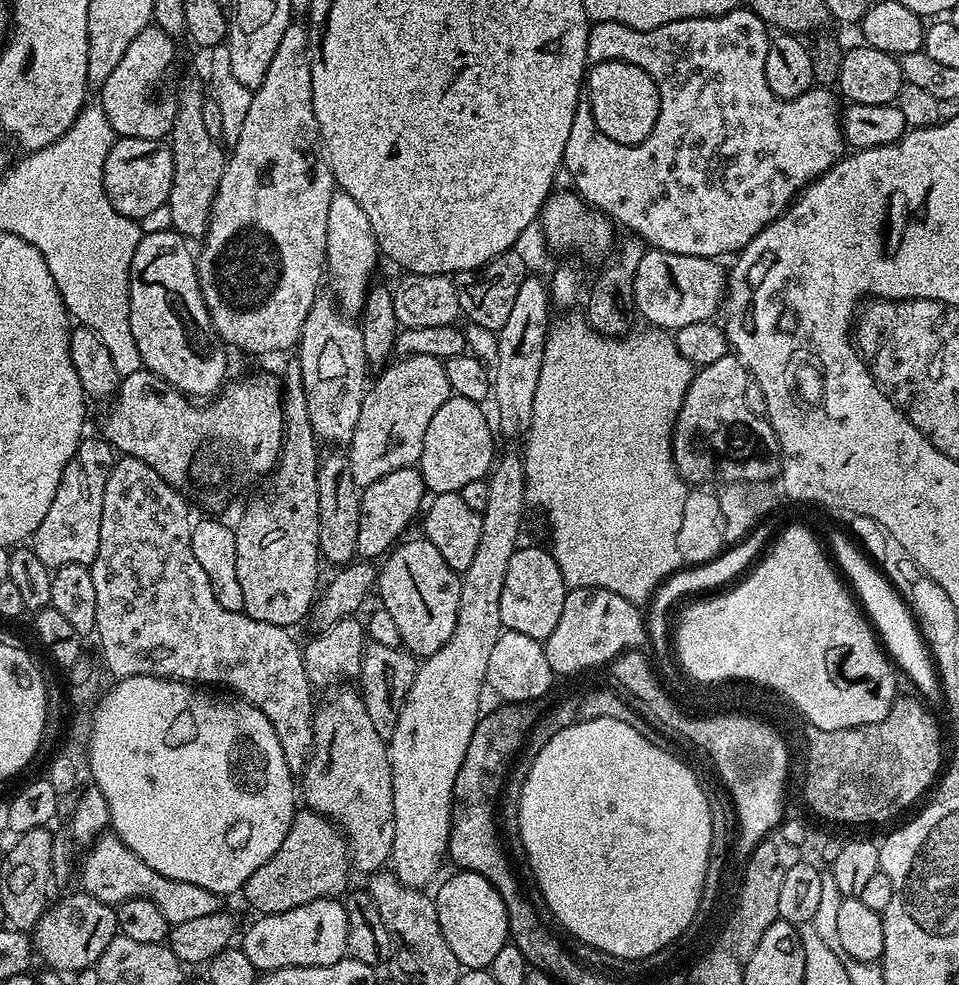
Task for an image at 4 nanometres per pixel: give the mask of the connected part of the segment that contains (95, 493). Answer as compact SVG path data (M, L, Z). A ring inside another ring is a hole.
M81 439L78 450L74 450L74 456L66 462L62 482L58 482L58 494L54 494L46 518L42 518L38 530L30 538L34 554L53 570L71 564L91 566L98 554L98 534L102 534L102 494L106 494L108 471L116 465L118 456L107 440L88 439Z

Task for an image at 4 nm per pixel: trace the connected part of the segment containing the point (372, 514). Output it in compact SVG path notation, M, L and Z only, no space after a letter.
M416 466L394 470L378 478L378 482L363 488L360 494L357 557L368 562L383 557L405 535L403 532L411 526L412 519L421 515L426 504L424 496L426 497L424 479Z

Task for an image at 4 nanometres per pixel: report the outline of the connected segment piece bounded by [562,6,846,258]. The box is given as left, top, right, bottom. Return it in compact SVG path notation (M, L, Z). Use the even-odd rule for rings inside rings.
M741 6L730 10L721 16L699 16L698 18L686 18L666 22L654 30L638 30L626 26L622 22L610 22L609 20L597 20L588 30L588 59L592 64L606 62L607 60L621 60L633 63L641 67L658 88L661 98L661 108L653 132L638 145L619 145L599 130L594 122L594 114L591 113L591 102L587 98L581 98L574 110L574 123L570 125L570 138L566 138L566 150L564 151L563 171L572 175L571 187L584 200L585 204L604 213L617 225L620 224L629 233L639 236L648 248L666 250L670 254L690 254L691 256L710 256L724 258L727 252L739 254L749 242L757 236L766 226L770 226L778 220L782 213L792 205L792 201L808 187L812 181L817 180L822 174L826 174L840 161L846 152L846 141L842 127L842 104L837 93L828 88L813 86L800 97L792 99L780 99L767 85L765 63L768 45L770 41L770 28L762 18L752 13L751 8ZM712 64L716 64L716 72L720 72L720 88L724 88L724 192L716 192L716 196L704 196L704 156L712 156Z

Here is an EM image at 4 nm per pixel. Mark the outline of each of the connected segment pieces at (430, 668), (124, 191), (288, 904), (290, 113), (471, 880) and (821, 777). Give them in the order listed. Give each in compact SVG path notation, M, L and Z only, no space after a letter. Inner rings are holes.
M512 452L502 456L493 463L491 473L487 477L490 502L486 502L486 510L482 514L482 534L478 550L475 551L469 568L460 576L458 618L454 634L450 634L450 638L439 645L441 648L425 664L423 661L417 667L414 686L410 688L410 694L400 707L398 722L394 726L390 741L394 782L394 846L390 868L408 888L427 889L427 884L439 874L440 863L448 856L454 778L458 778L458 770L462 770L462 758L466 758L470 734L474 734L474 726L481 718L480 695L486 692L486 666L490 662L494 642L498 642L504 628L498 605L502 603L502 586L506 582L510 558L521 543L520 527L524 524L526 501L523 459Z
M121 136L112 144L110 154L106 154L104 167L104 189L110 206L126 218L144 222L147 216L163 209L168 202L170 186L174 182L174 158L167 143L146 138Z
M311 810L297 811L292 825L282 838L282 846L250 878L242 889L242 897L253 908L253 913L267 914L294 910L294 906L306 906L306 902L340 898L349 891L348 868L350 853L348 841L339 827Z
M292 22L286 32L282 36L282 40L278 43L278 50L274 53L274 58L271 59L270 68L266 72L265 80L262 82L259 88L255 89L252 93L252 101L250 102L250 110L247 111L246 122L243 123L241 137L238 138L238 142L235 148L231 149L230 155L227 157L224 165L224 173L222 174L222 182L218 186L218 194L214 198L212 203L212 219L208 221L208 230L202 237L202 243L200 252L198 248L198 259L196 261L196 273L198 274L198 282L200 283L200 289L202 290L202 298L206 302L206 310L210 314L210 322L214 326L214 330L219 334L221 340L229 349L237 348L240 352L253 352L256 356L264 356L267 352L284 352L287 348L290 350L295 349L300 342L300 335L303 332L303 323L306 322L306 316L310 312L311 304L314 302L316 296L321 291L320 288L320 276L325 275L326 272L326 238L328 237L328 231L326 230L326 217L330 210L330 198L334 191L334 181L332 178L332 170L328 167L327 159L322 151L322 145L320 143L320 131L316 125L316 119L314 118L314 106L312 105L312 57L310 55L310 49L308 47L308 30L303 23Z
M463 870L453 871L453 876L434 892L436 901L436 913L438 914L438 926L442 926L442 938L446 938L446 946L454 950L454 958L458 958L461 969L486 968L491 969L498 950L502 950L504 944L509 943L508 935L508 911L503 898L494 890L494 886L482 874L474 874Z
M903 696L892 701L886 718L878 722L857 728L811 731L812 759L806 765L806 794L809 806L820 818L828 820L839 816L847 820L866 820L876 826L879 820L888 820L910 807L931 786L932 779L940 772L940 728L919 699Z

